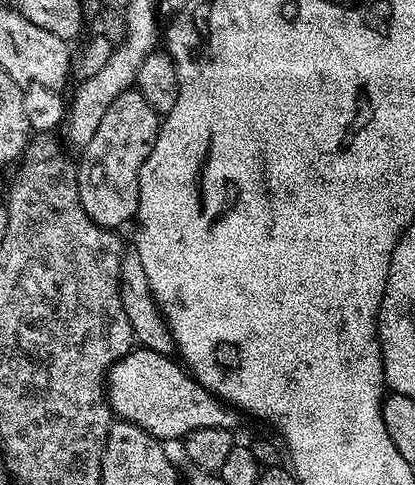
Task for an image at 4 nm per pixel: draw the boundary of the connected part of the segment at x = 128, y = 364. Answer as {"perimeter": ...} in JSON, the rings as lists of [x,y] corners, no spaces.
{"perimeter":[[[141,347],[131,349],[130,354],[110,368],[108,400],[121,420],[139,425],[166,443],[173,437],[185,439],[200,427],[237,430],[240,418],[239,410],[207,391],[173,356]]]}

